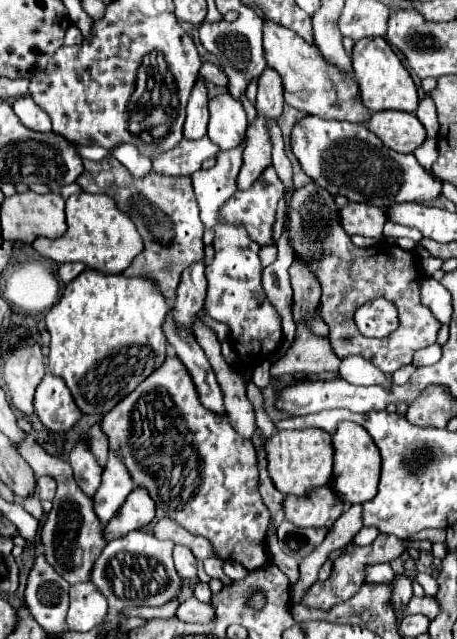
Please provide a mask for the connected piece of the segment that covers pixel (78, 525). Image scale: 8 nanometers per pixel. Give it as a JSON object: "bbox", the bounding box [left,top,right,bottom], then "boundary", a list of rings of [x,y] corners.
{"bbox":[17,433,105,585],"boundary":[[[27,433],[25,441],[21,445],[17,445],[17,449],[25,457],[25,461],[31,465],[31,469],[35,469],[35,475],[49,475],[57,481],[57,495],[53,497],[53,509],[49,511],[47,521],[41,527],[41,543],[43,543],[47,561],[53,563],[55,571],[69,585],[87,581],[93,561],[99,557],[101,549],[105,547],[103,527],[93,513],[93,501],[77,485],[71,465],[59,457],[49,455],[43,447],[39,447],[31,433]]]}

